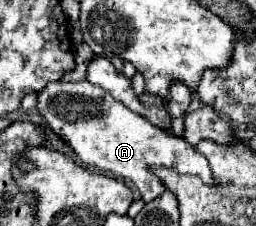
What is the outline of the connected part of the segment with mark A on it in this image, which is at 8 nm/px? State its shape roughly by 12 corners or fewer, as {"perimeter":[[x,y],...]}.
{"perimeter":[[87,80],[47,82],[37,112],[83,164],[165,192],[151,166],[213,182],[191,144]]}

